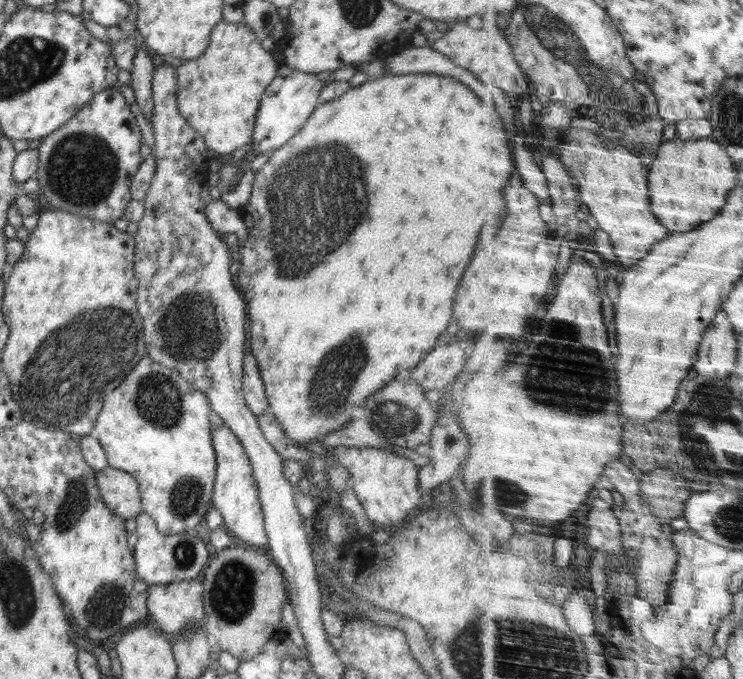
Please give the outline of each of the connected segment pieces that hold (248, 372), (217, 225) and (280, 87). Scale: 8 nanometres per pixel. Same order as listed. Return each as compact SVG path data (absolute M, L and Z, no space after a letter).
M246 352L242 361L244 376L242 378L242 390L244 390L244 401L248 409L255 415L262 415L270 408L266 389L261 378L261 372L257 366L257 359Z
M213 200L207 203L205 213L212 228L220 232L222 236L236 234L240 244L246 241L249 230L238 210L233 209L222 200Z
M284 63L279 64L274 80L266 87L260 106L255 116L255 127L252 131L252 142L249 147L249 157L254 157L267 150L275 151L290 140L314 109L322 104L320 91L325 86L325 82L318 79L316 74L308 74L290 68Z

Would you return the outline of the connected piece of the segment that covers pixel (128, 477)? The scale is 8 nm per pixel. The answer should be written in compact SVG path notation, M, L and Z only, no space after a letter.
M108 466L95 475L102 502L112 513L124 520L136 519L142 513L138 483L130 473Z

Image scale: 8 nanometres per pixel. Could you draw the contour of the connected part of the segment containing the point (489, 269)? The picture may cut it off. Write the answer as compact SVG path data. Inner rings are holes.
M510 188L506 190L506 200L510 202L510 218L504 222L498 236L478 238L478 244L474 248L470 266L466 268L462 282L454 296L454 324L458 330L467 329L467 333L474 334L477 330L488 330L488 336L505 337L512 341L518 334L526 334L526 322L530 316L534 316L540 308L540 302L544 296L553 289L551 286L554 278L554 270L560 264L560 248L565 243L560 237L553 238L549 223L544 222L540 213L540 207L544 202L528 188Z

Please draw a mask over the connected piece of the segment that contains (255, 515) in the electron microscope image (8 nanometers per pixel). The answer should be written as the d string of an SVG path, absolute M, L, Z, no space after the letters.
M225 425L212 430L212 439L214 439L216 455L216 480L213 486L212 507L220 511L223 524L236 540L251 548L265 551L268 537L263 529L264 518L260 498L258 498L258 487L248 455L233 431Z

